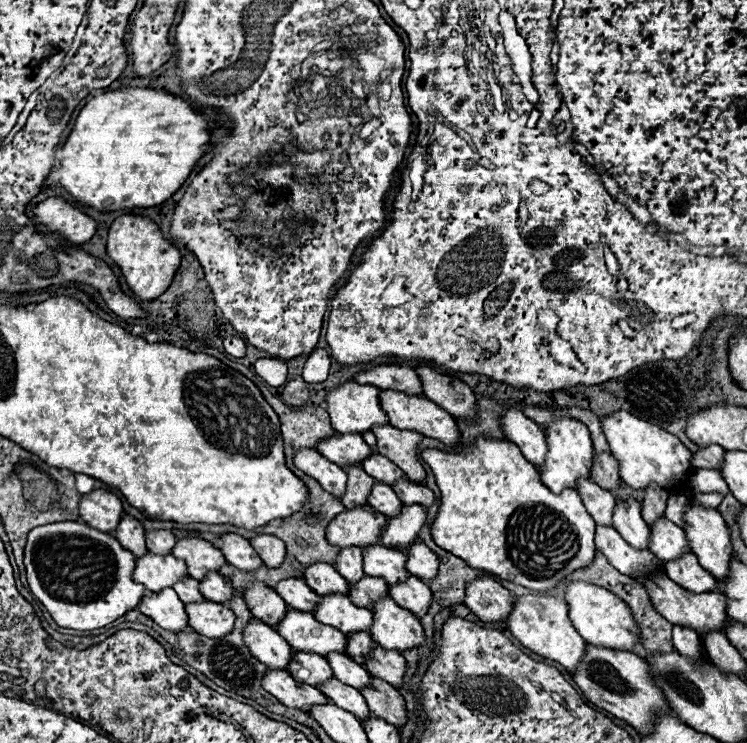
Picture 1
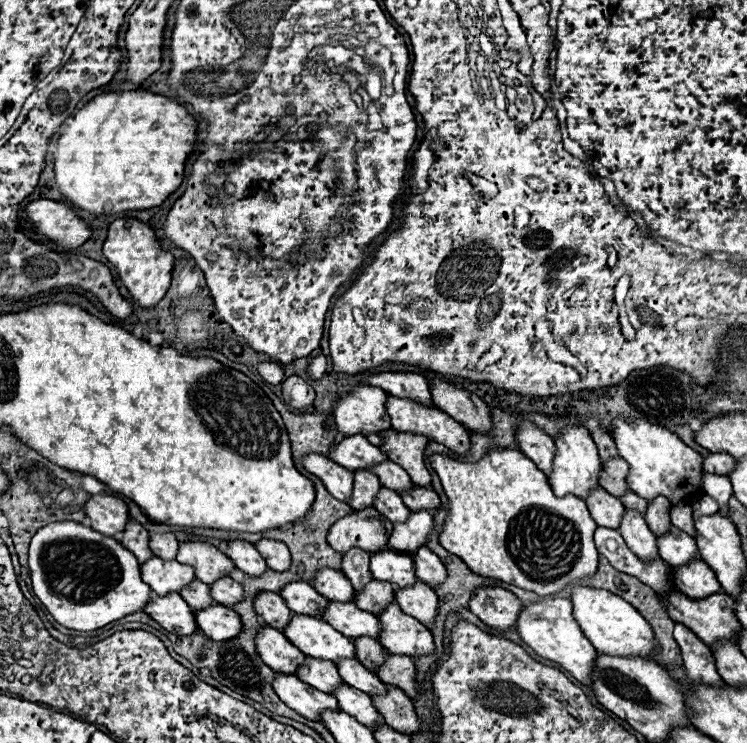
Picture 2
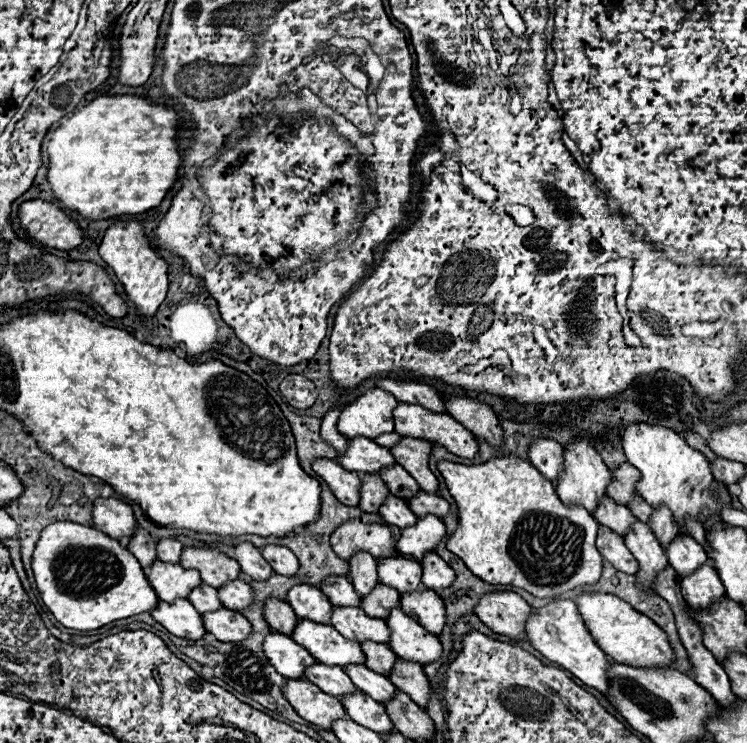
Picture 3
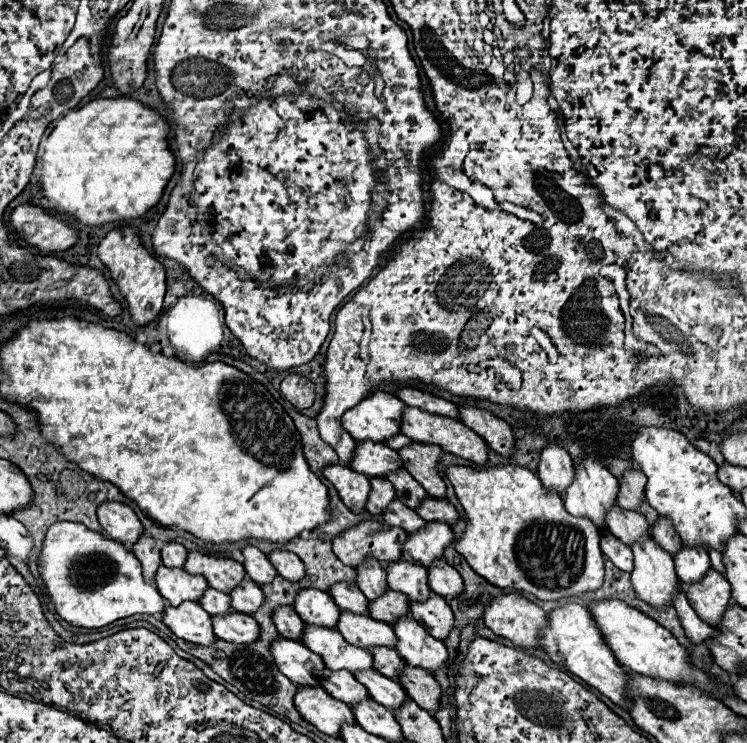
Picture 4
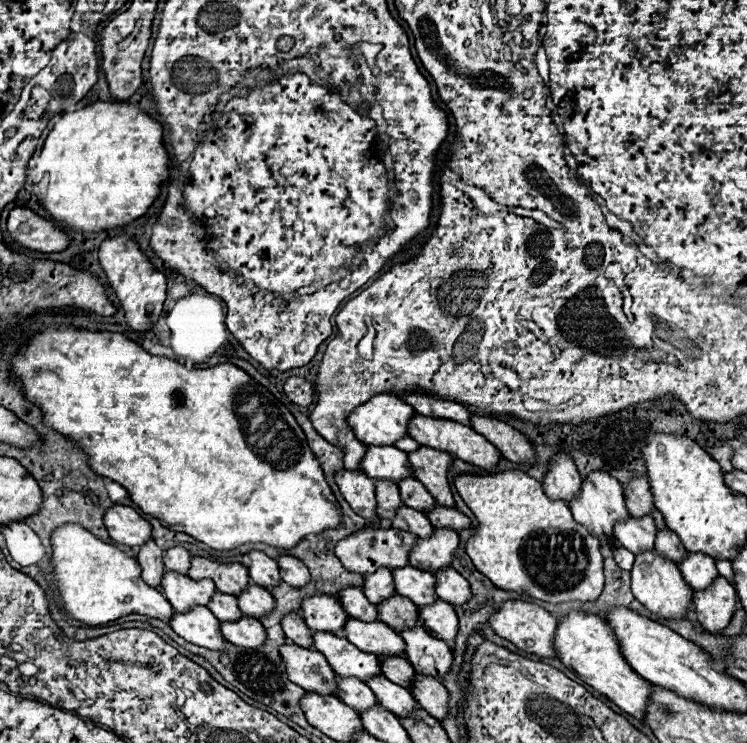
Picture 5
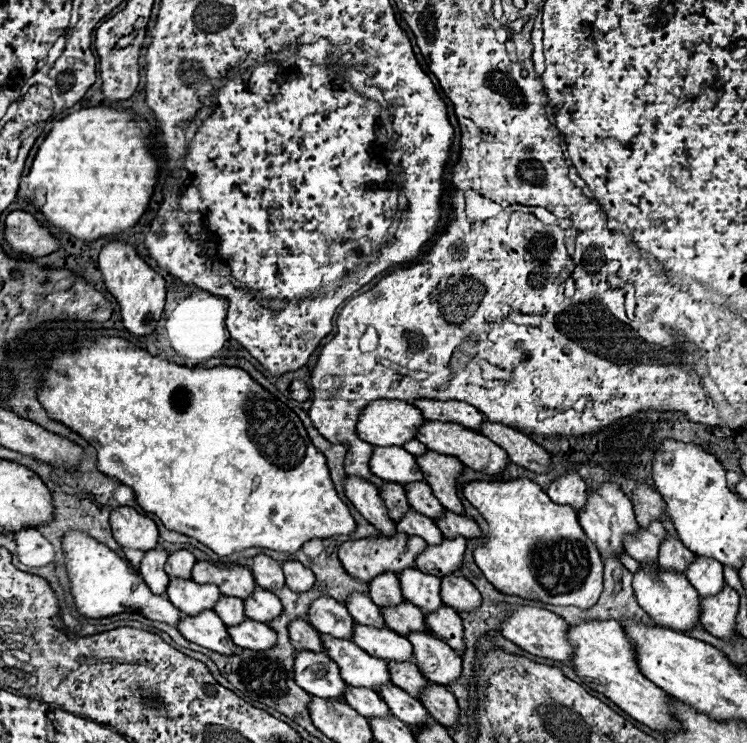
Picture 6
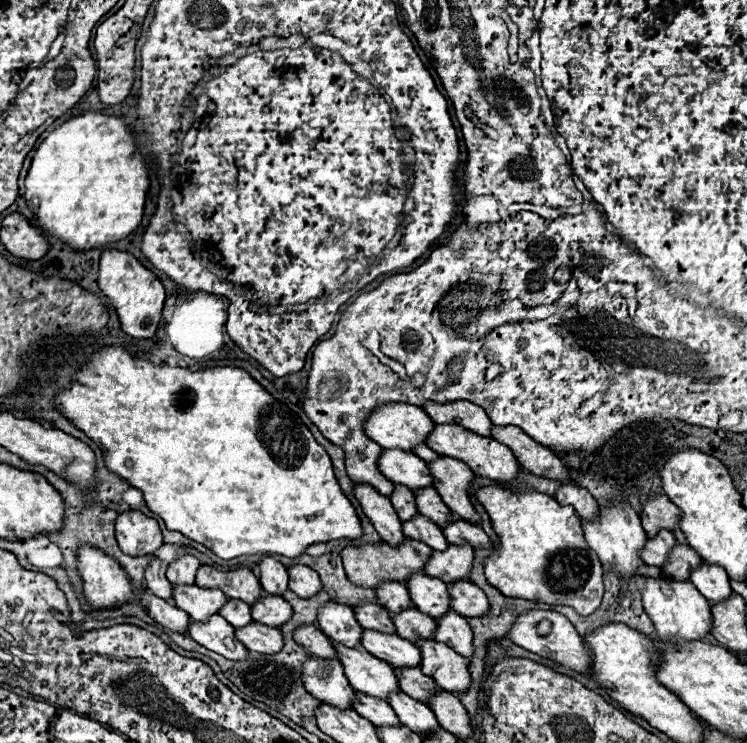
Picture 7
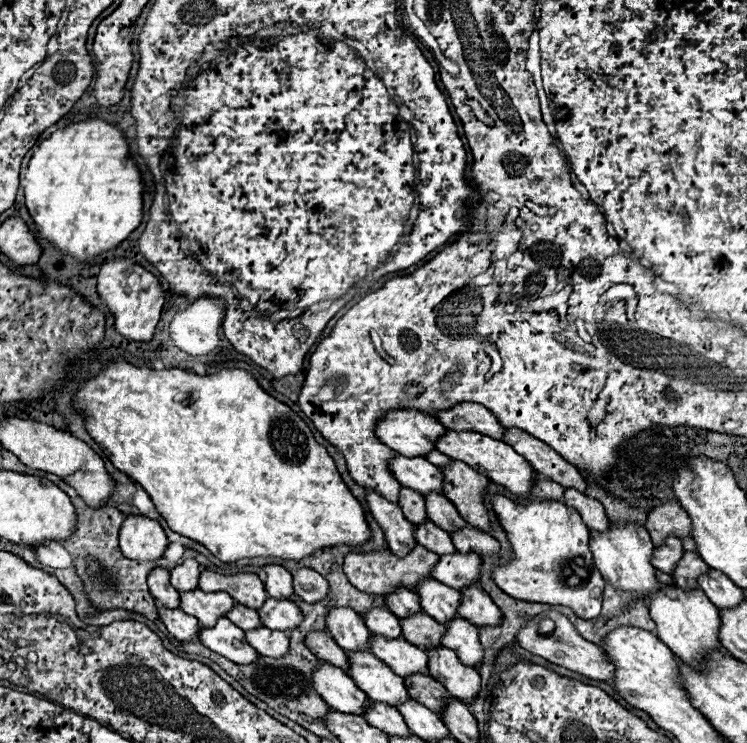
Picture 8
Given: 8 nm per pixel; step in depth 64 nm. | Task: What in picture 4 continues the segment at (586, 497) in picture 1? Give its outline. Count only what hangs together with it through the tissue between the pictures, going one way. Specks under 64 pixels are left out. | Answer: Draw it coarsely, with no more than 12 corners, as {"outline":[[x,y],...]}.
{"outline":[[606,510],[608,530],[628,546],[650,534],[642,514]]}

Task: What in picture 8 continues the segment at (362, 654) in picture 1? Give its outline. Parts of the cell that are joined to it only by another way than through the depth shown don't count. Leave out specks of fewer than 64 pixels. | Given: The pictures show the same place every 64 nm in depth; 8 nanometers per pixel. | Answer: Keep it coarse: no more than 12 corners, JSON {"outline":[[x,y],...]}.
{"outline":[[426,674],[406,676],[404,686],[416,702],[440,712],[450,694]]}

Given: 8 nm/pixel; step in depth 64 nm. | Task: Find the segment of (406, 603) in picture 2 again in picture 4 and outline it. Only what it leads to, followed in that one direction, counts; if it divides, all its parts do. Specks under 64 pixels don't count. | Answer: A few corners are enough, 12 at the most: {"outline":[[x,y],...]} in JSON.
{"outline":[[442,596],[410,602],[410,618],[444,640],[454,616]]}

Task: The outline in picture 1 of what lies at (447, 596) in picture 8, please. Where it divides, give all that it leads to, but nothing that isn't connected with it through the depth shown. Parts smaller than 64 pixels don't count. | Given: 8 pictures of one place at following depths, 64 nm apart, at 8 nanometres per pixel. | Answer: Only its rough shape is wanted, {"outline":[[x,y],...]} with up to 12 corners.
{"outline":[[382,544],[364,546],[368,576],[398,584],[410,576],[404,552]]}

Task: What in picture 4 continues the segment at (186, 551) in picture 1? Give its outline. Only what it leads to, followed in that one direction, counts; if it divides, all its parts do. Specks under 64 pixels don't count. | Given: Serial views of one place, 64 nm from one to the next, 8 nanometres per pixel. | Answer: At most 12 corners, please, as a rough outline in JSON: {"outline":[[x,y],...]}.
{"outline":[[188,552],[184,570],[230,592],[246,578],[240,562]]}

